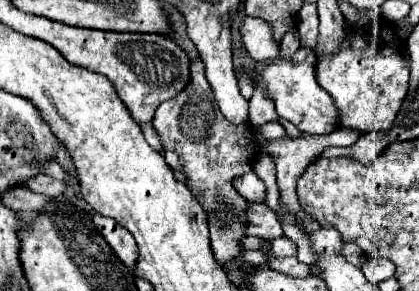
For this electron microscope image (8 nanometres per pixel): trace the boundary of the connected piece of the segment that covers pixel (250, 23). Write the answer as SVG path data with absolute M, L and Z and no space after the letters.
M244 17L242 25L240 25L240 35L242 35L244 47L248 49L248 53L254 61L278 57L280 45L272 39L272 27L268 23L264 23L262 19Z

